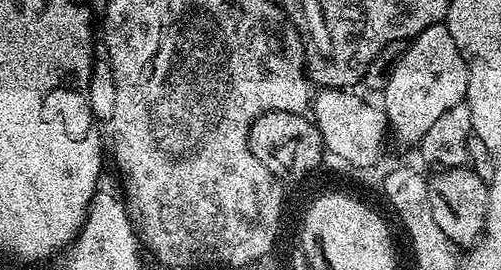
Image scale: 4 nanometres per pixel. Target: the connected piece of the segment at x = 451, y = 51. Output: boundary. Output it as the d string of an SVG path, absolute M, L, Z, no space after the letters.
M445 23L430 25L412 38L407 51L382 90L381 107L386 111L392 134L403 143L416 144L433 127L438 116L462 104L468 89L468 68Z

